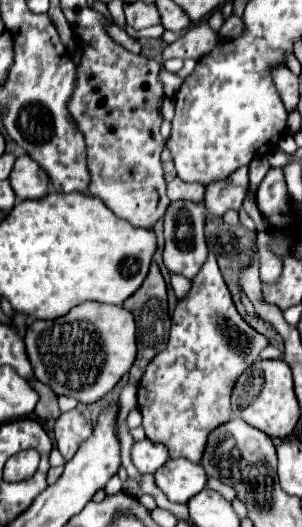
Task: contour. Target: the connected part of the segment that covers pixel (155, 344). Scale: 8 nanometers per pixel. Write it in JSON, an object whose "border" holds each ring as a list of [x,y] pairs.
{"border":[[[153,264],[153,268],[149,270],[145,284],[129,300],[125,300],[123,308],[133,314],[135,324],[137,324],[137,360],[133,362],[133,366],[129,370],[129,382],[137,386],[149,360],[153,360],[153,356],[157,356],[165,348],[169,328],[171,328],[171,316],[167,312],[167,286],[165,286],[165,280],[163,280],[157,264]]]}

